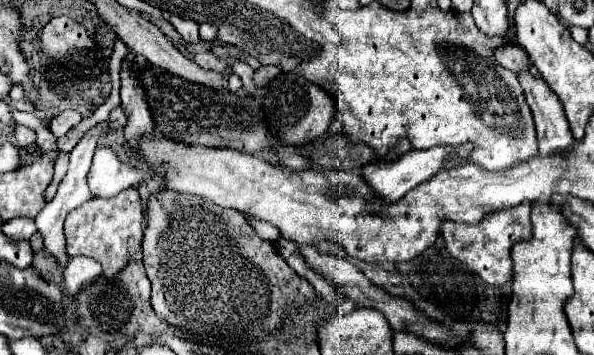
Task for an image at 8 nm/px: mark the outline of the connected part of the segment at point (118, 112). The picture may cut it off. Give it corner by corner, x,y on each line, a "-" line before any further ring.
120,106
120,108
112,110
112,114
110,114
110,118
108,118
108,126
106,126
106,124
94,126
94,128
90,130
90,134
86,134
86,136
74,146
74,150
70,152
68,172
66,172
66,176
62,178
62,182
58,184
56,196
40,210
38,216
34,218
36,228
38,228
38,232
40,232
42,238
44,238
44,250
46,250
52,258
56,258
56,262
58,262
60,268
64,268
64,266
68,264
68,260
70,260
70,256
68,256
68,252
66,252
66,236
64,236
64,228
62,228
64,218
66,218
66,214
68,214
70,210
74,210
74,208
78,208
78,206
82,206
82,204
86,204
86,202
90,202
90,200
94,198
92,192
90,192
90,188
88,188
88,180
86,180
86,178
88,178
88,170
90,170
92,152
94,152
94,148
96,148
96,142
98,142
98,138
100,138
102,134
106,134
108,130
118,130
118,128
122,128
124,124
126,124
126,116
124,116
124,110
122,110
122,106

